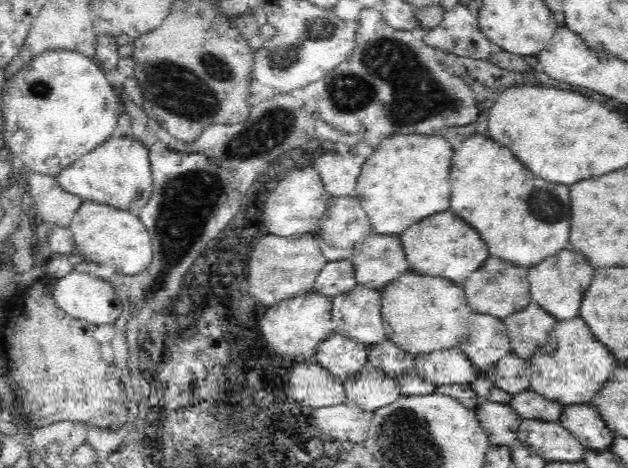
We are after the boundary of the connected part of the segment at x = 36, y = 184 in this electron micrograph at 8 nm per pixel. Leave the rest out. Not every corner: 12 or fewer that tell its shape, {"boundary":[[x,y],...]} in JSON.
{"boundary":[[57,177],[24,180],[38,221],[70,226],[83,204]]}

